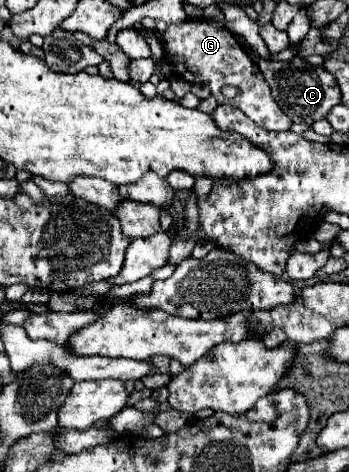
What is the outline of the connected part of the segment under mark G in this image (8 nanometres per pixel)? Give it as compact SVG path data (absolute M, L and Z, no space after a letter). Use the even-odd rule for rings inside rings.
M186 19L178 25L170 25L166 31L142 31L140 25L134 25L134 29L144 37L154 35L160 41L164 57L172 65L174 73L188 83L208 85L218 103L222 105L230 103L238 107L244 115L248 115L254 123L258 123L264 129L288 131L292 127L292 119L284 115L280 105L272 99L270 87L264 81L258 65L250 59L250 55L238 43L238 39L230 31L226 31L226 27L222 27L220 23L208 19ZM226 85L238 89L238 95L234 99L226 99L222 95L222 87Z

